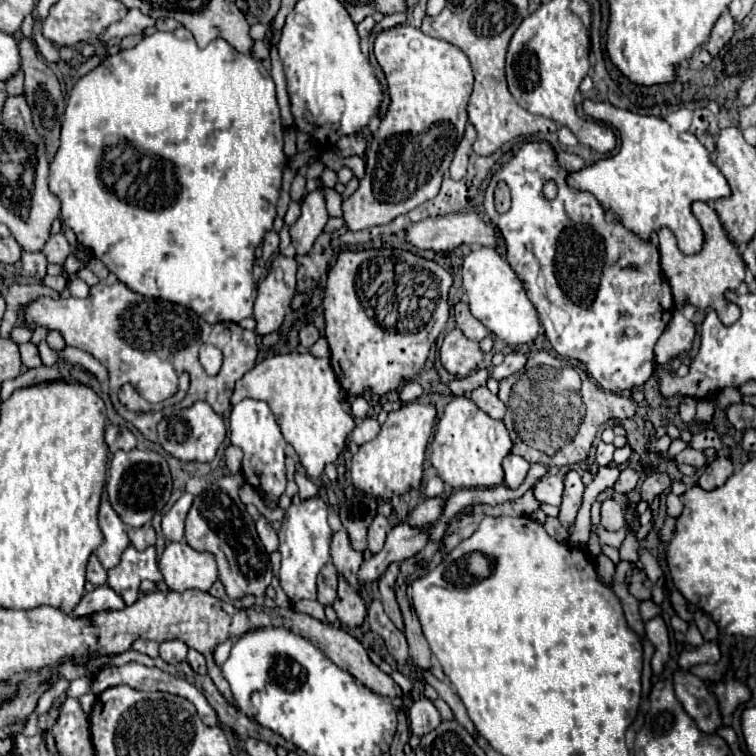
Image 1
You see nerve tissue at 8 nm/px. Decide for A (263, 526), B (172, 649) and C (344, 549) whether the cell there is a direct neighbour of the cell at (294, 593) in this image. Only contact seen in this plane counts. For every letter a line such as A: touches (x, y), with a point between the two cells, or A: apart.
A: touches (278, 541)
B: apart
C: touches (329, 546)

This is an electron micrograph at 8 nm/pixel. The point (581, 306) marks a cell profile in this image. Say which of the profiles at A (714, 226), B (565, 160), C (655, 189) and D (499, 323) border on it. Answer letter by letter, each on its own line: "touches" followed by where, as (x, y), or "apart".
A: touches (662, 270)
B: touches (559, 164)
C: touches (610, 213)
D: touches (525, 292)

